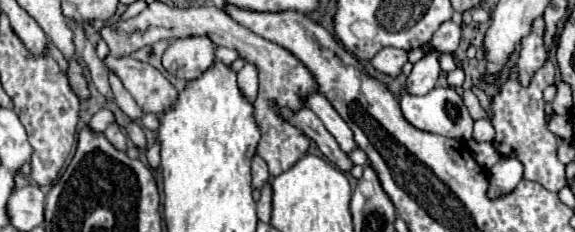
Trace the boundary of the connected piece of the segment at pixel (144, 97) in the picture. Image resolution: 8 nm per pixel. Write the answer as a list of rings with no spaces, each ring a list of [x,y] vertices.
[[[110,54],[102,62],[122,80],[126,90],[144,112],[158,114],[174,104],[178,88],[174,88],[154,66],[138,62],[130,56],[114,58]]]

